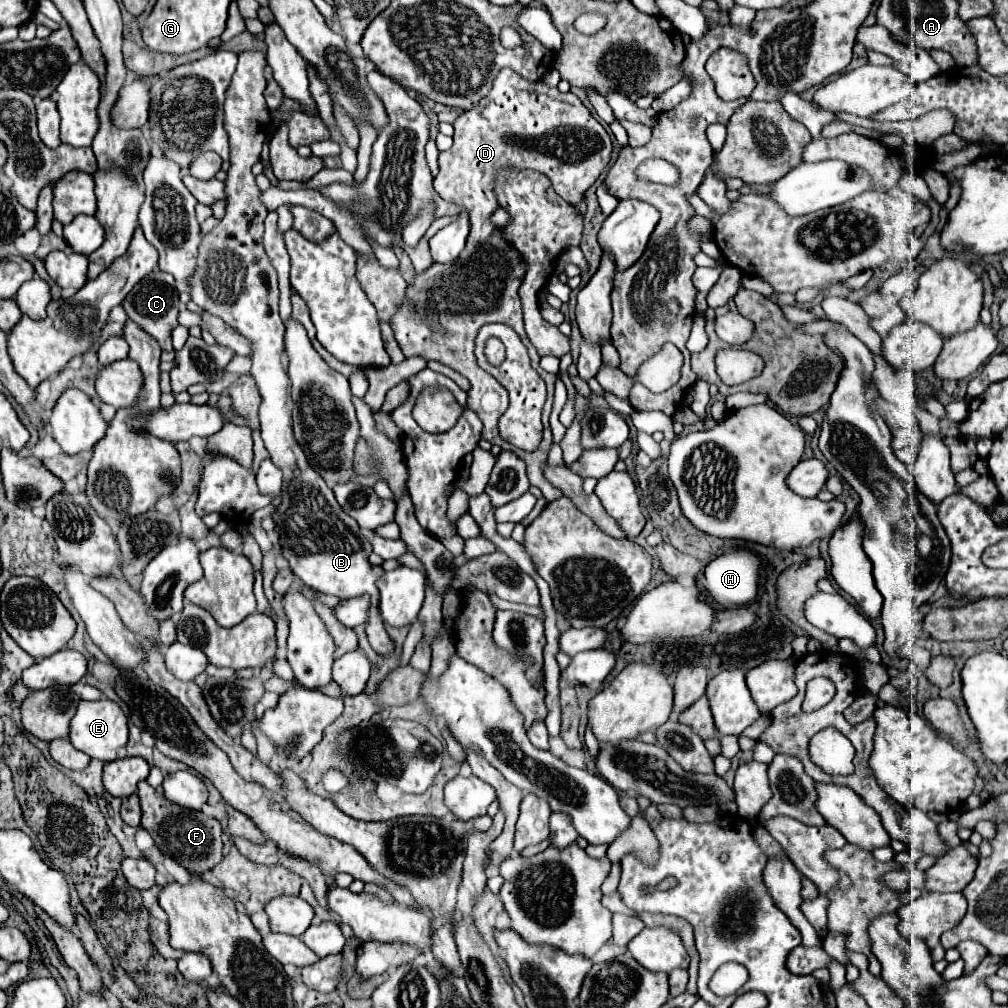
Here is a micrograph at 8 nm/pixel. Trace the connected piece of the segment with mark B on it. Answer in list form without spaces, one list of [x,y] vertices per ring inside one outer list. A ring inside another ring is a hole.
[[[298,469],[294,479],[286,481],[282,487],[280,503],[274,507],[272,519],[280,535],[282,555],[290,563],[294,575],[318,593],[336,595],[340,599],[358,597],[362,593],[372,595],[370,619],[368,619],[368,641],[372,649],[380,655],[394,653],[394,641],[384,629],[378,615],[378,587],[376,579],[382,575],[382,567],[370,565],[368,555],[372,547],[364,533],[360,533],[358,523],[348,517],[336,503],[332,489],[316,475],[312,469]]]

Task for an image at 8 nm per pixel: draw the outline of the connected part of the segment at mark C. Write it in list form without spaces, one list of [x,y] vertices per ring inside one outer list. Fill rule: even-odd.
[[[154,269],[126,295],[122,305],[124,305],[124,311],[126,311],[128,319],[134,321],[138,327],[142,327],[142,331],[152,335],[158,341],[162,351],[172,351],[170,333],[178,325],[176,317],[178,317],[178,307],[180,307],[178,291],[174,289],[174,277],[172,275]]]

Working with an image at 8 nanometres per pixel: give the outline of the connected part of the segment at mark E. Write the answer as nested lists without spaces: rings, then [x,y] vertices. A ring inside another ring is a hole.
[[[110,699],[80,701],[76,715],[72,717],[72,723],[70,723],[70,743],[78,751],[108,763],[108,761],[116,759],[118,749],[124,747],[126,741],[128,741],[128,719],[122,713],[122,709],[118,707],[118,703],[114,703]]]

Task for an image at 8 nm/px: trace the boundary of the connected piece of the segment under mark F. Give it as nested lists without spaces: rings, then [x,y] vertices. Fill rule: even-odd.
[[[146,781],[138,783],[138,797],[142,805],[142,827],[152,835],[156,847],[180,863],[190,873],[202,875],[214,869],[222,859],[222,827],[214,817],[204,815],[202,811],[186,811],[186,807],[178,807],[170,803],[162,791],[162,787],[152,787]]]

